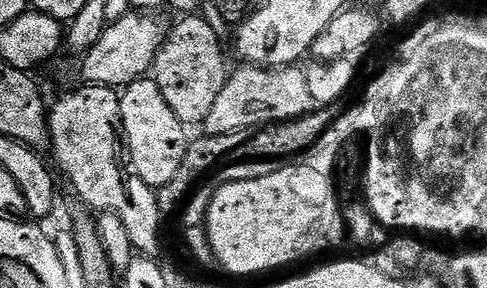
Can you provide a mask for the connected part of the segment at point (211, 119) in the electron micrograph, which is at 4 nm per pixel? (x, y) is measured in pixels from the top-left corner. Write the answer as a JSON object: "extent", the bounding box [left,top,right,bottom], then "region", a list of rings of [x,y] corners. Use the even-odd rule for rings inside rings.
{"extent":[204,66,316,136],"region":[[[238,66],[229,73],[204,125],[205,135],[219,136],[233,132],[245,133],[246,128],[257,130],[268,124],[279,124],[282,120],[299,120],[314,111],[316,103],[308,90],[308,78],[301,67],[256,68]]]}

